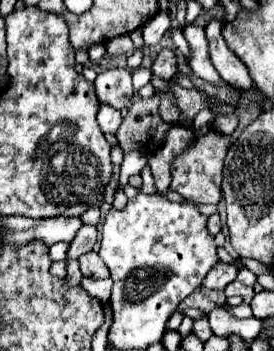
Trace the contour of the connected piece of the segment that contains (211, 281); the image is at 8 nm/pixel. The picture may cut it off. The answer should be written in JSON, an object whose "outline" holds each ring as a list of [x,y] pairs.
{"outline":[[[220,260],[220,264],[216,264],[216,268],[212,268],[212,272],[208,272],[208,276],[204,278],[204,286],[214,290],[226,288],[230,282],[234,282],[236,274],[238,274],[238,268],[234,264],[226,264]]]}

